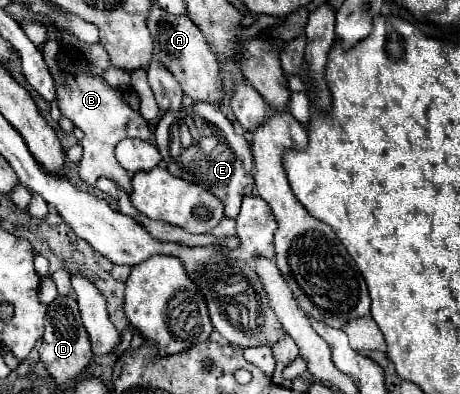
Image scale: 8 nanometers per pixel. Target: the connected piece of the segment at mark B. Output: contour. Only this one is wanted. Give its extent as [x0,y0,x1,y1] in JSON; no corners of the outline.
[57,46,151,194]

